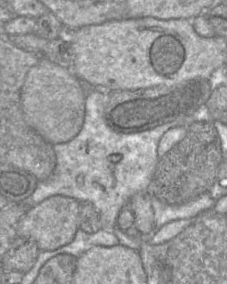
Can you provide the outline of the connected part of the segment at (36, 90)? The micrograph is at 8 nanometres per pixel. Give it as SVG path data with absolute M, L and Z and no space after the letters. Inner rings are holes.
M41 58L28 71L20 92L26 123L51 145L68 142L80 132L85 116L85 98L84 88L73 71L47 58Z

